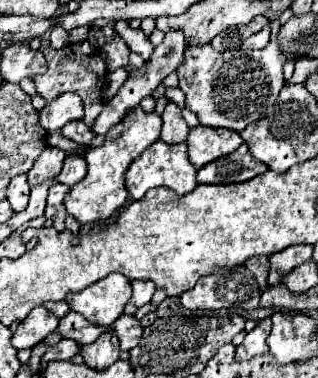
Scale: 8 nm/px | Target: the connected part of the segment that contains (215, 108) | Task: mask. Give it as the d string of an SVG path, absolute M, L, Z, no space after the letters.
M272 20L270 28L270 44L262 50L220 52L210 44L204 44L192 46L184 52L184 62L178 66L180 90L186 94L186 106L198 116L200 124L242 132L248 124L260 120L264 110L276 102L278 92L284 86L282 66L286 60L280 54L280 44L276 42L280 20Z

